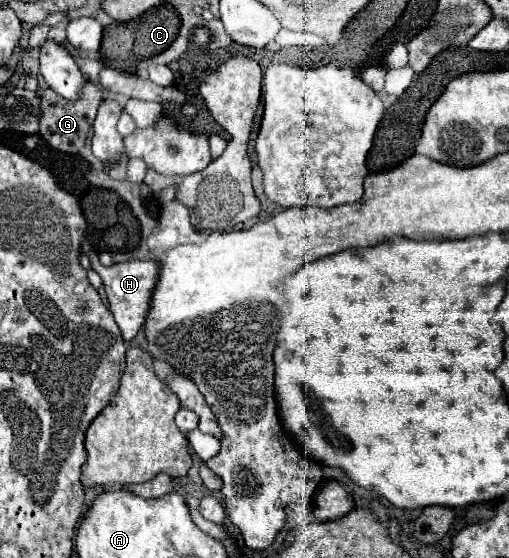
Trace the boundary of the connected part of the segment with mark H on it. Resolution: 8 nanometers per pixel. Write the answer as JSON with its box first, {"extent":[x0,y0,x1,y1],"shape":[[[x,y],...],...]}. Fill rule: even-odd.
{"extent":[92,259,158,343],"shape":[[[152,259],[150,261],[126,261],[126,263],[118,263],[118,265],[110,265],[110,267],[96,263],[96,265],[92,265],[92,269],[102,277],[106,297],[108,297],[108,307],[116,319],[116,325],[122,331],[124,341],[130,343],[144,323],[146,309],[148,309],[150,295],[152,295],[152,287],[156,283],[158,269],[156,269],[154,261]]]}

